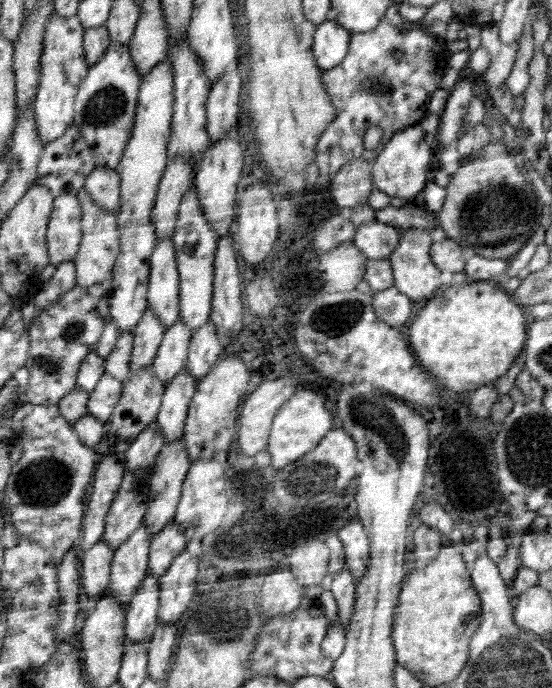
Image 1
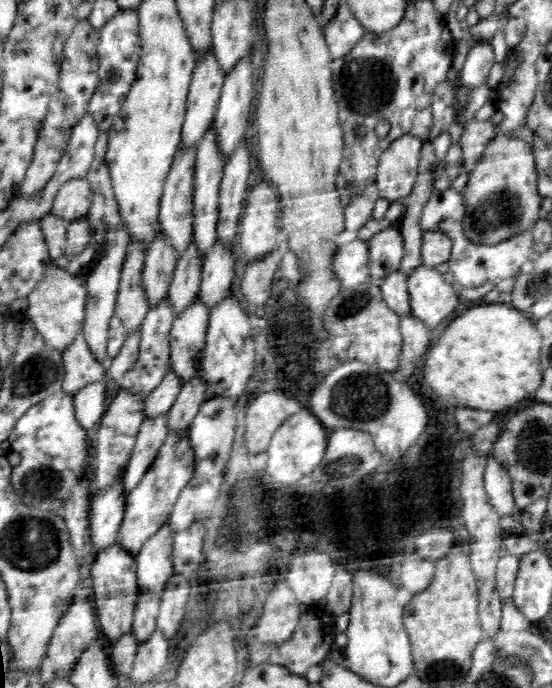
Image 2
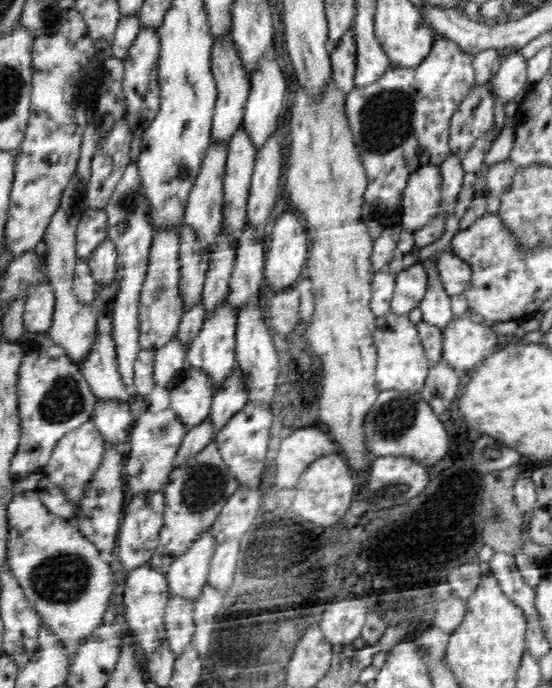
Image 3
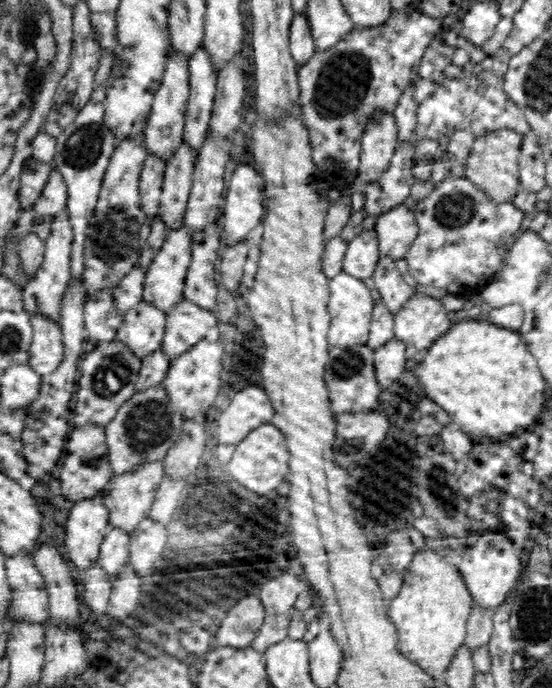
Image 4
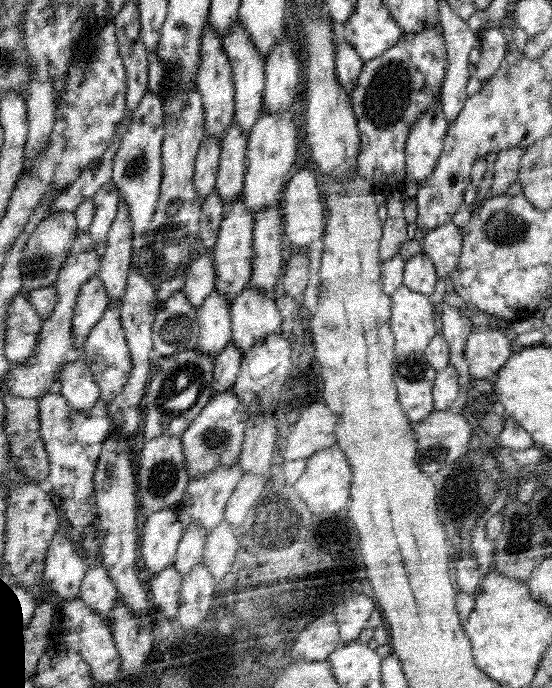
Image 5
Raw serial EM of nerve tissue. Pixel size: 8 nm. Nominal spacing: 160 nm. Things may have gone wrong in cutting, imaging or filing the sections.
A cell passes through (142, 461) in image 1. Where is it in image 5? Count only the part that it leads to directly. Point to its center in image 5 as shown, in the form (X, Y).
(214, 317)

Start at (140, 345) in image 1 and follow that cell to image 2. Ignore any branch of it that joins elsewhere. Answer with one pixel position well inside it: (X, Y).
(162, 260)

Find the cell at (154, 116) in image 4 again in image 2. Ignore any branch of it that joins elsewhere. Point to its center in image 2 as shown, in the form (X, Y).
(178, 205)

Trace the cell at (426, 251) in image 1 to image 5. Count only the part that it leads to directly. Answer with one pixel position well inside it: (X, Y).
(487, 352)

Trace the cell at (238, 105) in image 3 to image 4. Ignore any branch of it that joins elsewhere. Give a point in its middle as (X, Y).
(187, 15)

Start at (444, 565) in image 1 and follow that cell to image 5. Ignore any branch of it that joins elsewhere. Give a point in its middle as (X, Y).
(510, 632)

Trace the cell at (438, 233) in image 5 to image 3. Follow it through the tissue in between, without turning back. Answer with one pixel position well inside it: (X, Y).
(455, 274)

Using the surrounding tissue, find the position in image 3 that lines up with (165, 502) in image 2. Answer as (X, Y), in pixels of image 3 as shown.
(194, 537)

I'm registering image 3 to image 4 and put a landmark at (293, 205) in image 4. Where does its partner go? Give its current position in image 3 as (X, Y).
(342, 245)

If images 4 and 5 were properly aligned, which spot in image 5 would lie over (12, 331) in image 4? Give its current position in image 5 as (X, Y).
(76, 355)

